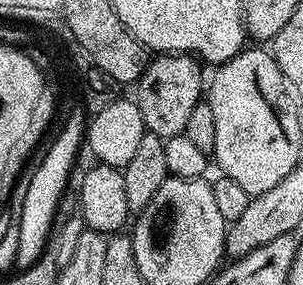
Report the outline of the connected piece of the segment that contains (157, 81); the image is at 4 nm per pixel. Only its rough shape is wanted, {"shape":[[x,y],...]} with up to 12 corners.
{"shape":[[159,53],[136,83],[147,131],[183,133],[204,98],[199,59]]}

